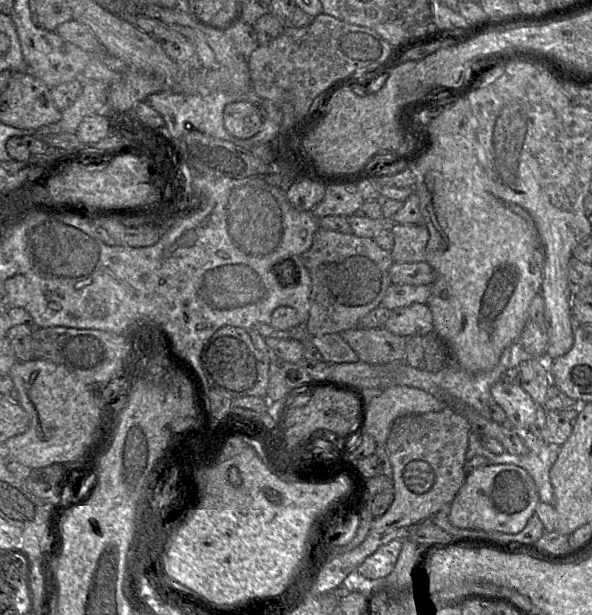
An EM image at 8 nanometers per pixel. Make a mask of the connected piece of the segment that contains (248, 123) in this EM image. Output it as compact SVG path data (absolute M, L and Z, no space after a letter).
M247 100L228 103L223 110L225 129L238 139L254 136L260 130L262 122L255 105Z

